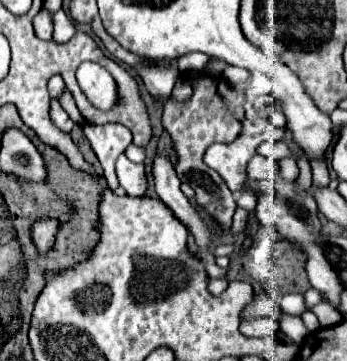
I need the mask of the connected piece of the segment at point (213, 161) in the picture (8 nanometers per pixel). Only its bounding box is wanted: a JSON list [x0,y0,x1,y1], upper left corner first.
[203,136,259,192]

